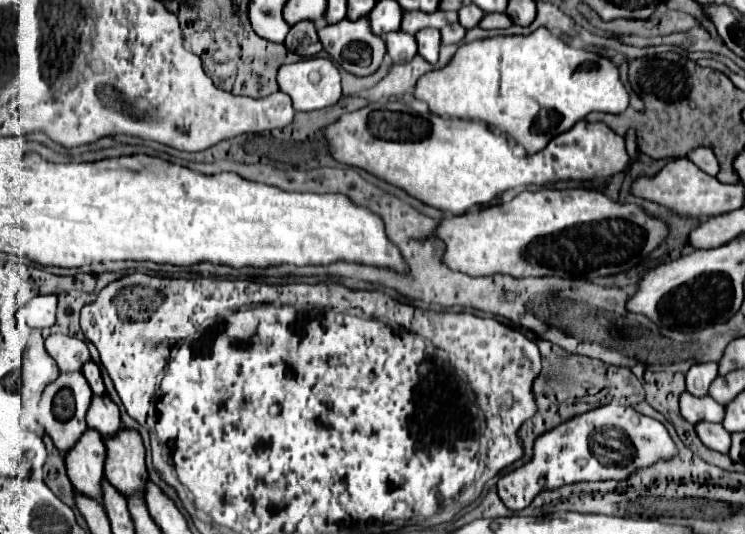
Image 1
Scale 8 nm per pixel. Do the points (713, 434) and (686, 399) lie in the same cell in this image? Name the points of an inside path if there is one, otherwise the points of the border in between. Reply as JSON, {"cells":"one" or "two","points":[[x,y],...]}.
{"cells":"two","points":[[695,425],[699,424],[699,422],[704,421],[712,422],[715,424],[722,424]]}

